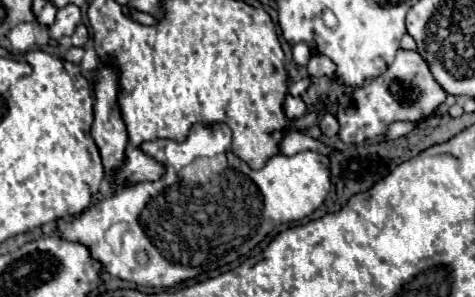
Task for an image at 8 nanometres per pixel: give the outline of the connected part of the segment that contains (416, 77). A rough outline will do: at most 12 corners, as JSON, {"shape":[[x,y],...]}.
{"shape":[[418,52],[338,100],[340,140],[362,144],[446,100]]}

